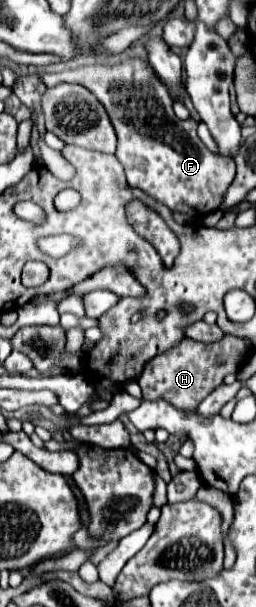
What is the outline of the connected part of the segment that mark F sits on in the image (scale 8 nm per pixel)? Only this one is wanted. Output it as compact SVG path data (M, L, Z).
M128 58L128 60L114 64L114 66L88 64L88 66L80 66L80 68L66 70L66 72L42 74L42 80L48 88L58 86L62 82L86 86L100 100L100 104L106 108L110 122L114 126L114 132L118 138L116 158L124 166L124 172L126 172L130 186L148 192L150 196L162 200L174 212L182 212L188 216L196 216L196 214L206 216L206 214L212 214L220 208L223 196L236 175L234 159L214 154L202 144L202 140L196 134L196 120L176 118L176 114L172 110L174 100L170 98L168 88L160 82L160 78L156 78L152 66L146 60Z

